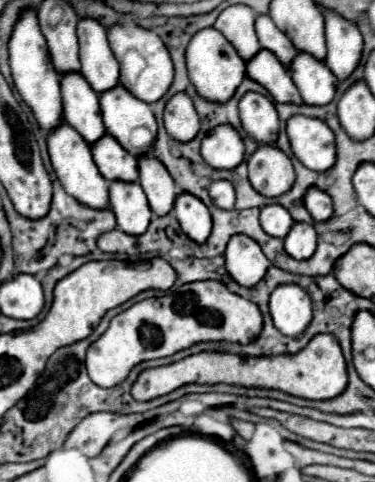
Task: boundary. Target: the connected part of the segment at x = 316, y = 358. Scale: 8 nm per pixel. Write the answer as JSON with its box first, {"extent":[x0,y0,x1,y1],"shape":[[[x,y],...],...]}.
{"extent":[131,333,347,401],"shape":[[[329,333],[315,335],[301,351],[269,355],[269,357],[251,357],[251,355],[233,355],[221,351],[201,351],[189,355],[177,363],[145,369],[139,373],[137,381],[131,387],[131,395],[137,401],[149,401],[169,391],[175,391],[187,383],[231,383],[243,387],[265,387],[279,389],[283,393],[305,397],[305,399],[333,399],[337,397],[347,383],[347,367],[337,339]]]}

